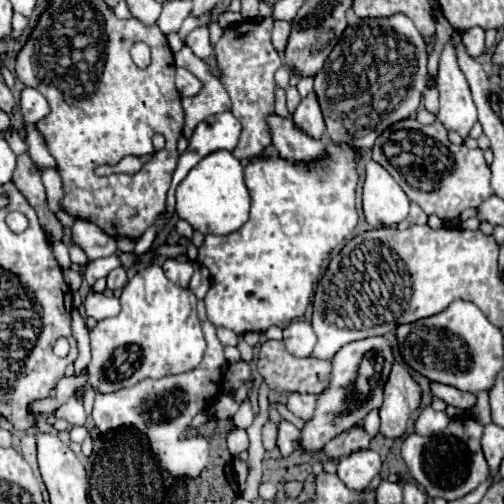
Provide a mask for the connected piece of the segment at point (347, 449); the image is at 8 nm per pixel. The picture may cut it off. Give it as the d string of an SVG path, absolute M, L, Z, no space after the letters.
M356 426L356 428L350 428L338 436L334 436L326 446L324 446L324 452L328 458L332 460L338 460L342 456L348 456L356 450L362 450L362 448L368 448L370 442L372 442L374 436L370 436L362 426Z

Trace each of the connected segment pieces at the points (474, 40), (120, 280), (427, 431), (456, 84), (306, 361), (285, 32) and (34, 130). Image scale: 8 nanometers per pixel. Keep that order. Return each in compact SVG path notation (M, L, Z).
M470 28L464 32L464 48L468 56L478 58L484 52L484 30L482 28Z
M120 266L108 274L108 288L110 290L122 290L126 280L128 280L128 270L124 266Z
M424 408L416 420L416 434L430 436L434 432L444 430L448 424L450 424L450 418L446 412L436 412L432 408Z
M452 32L450 40L444 44L438 64L436 86L440 92L440 110L438 120L446 126L446 130L456 130L462 138L468 136L470 128L476 124L476 106L470 96L468 82L460 72L456 60L456 44L462 42L462 32Z
M266 340L260 344L258 360L256 360L258 374L264 378L270 390L276 390L280 394L292 394L292 392L304 392L304 394L320 394L324 388L328 388L328 376L332 372L330 360L316 360L314 356L308 358L296 358L292 356L280 340Z
M274 22L272 44L278 52L284 52L284 48L288 44L288 36L290 36L290 22Z
M26 124L26 140L30 146L28 154L36 166L56 168L56 158L48 152L48 144L46 144L46 140L36 124Z

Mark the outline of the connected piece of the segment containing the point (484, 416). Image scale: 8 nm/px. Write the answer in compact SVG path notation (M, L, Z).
M480 392L480 394L478 394L478 402L476 402L476 406L470 410L470 414L472 414L480 424L488 424L488 422L490 422L488 392Z

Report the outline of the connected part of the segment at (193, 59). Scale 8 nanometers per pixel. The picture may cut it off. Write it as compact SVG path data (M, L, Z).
M184 46L180 52L174 54L176 66L182 66L190 70L204 86L202 90L192 98L182 98L184 114L186 114L186 126L184 126L184 138L192 138L194 128L208 116L230 110L230 96L220 82L220 76L210 70L210 66L200 60L188 46Z

